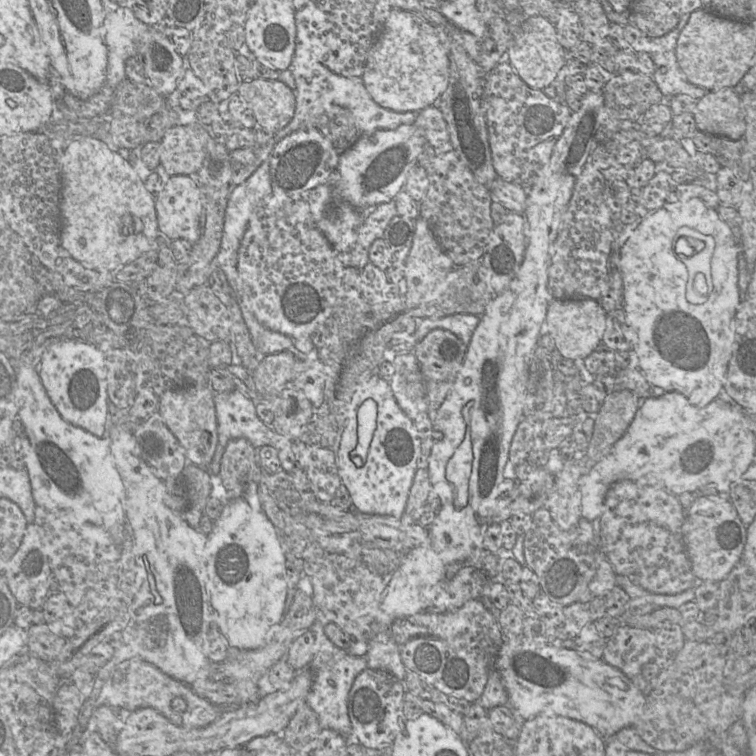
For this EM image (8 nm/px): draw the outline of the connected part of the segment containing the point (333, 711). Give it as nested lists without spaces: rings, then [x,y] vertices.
[[[317,620],[310,628],[315,635],[314,654],[308,667],[313,673],[313,683],[306,702],[316,712],[322,729],[334,730],[349,740],[354,740],[348,713],[348,697],[356,677],[368,668],[367,659],[365,656],[353,656],[334,645],[325,633],[325,625]]]

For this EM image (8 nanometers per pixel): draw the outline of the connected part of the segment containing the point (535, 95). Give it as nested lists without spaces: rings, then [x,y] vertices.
[[[507,59],[501,60],[490,72],[484,103],[493,167],[498,177],[525,189],[531,188],[548,164],[572,111],[564,102],[530,88]]]

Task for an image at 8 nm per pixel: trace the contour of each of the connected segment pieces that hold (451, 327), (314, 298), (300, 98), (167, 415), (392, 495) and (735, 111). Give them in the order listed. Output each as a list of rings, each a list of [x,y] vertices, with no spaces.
[[[453,314],[440,318],[423,318],[419,320],[417,329],[413,334],[421,341],[426,334],[435,329],[444,329],[455,334],[467,346],[479,323],[480,316],[471,314]]]
[[[273,193],[265,198],[253,211],[248,222],[247,229],[242,238],[237,262],[237,291],[244,304],[253,312],[256,319],[269,330],[285,334],[292,339],[309,337],[319,325],[325,325],[326,320],[335,311],[346,304],[346,289],[344,284],[345,274],[344,256],[338,254],[323,233],[318,229],[311,214],[309,202],[305,197],[291,197],[284,193]]]
[[[302,59],[297,69],[291,71],[295,83],[296,109],[292,120],[277,134],[276,139],[302,128],[316,128],[317,119],[329,105],[336,104],[347,108],[353,115],[360,137],[380,129],[395,129],[401,125],[412,125],[417,112],[395,112],[378,105],[367,91],[362,77],[345,77],[332,72],[328,67],[311,59]]]
[[[187,384],[171,388],[159,397],[158,411],[169,430],[181,444],[188,463],[205,469],[210,464],[218,444],[214,394],[209,385]]]
[[[378,372],[358,385],[348,406],[338,408],[337,428],[339,435],[336,445],[336,459],[341,483],[347,488],[353,509],[363,515],[383,515],[400,518],[405,507],[420,456],[421,441],[411,420],[398,405],[389,382],[383,380]]]
[[[733,88],[707,92],[697,101],[693,116],[699,131],[731,140],[744,138],[745,120],[740,96]]]

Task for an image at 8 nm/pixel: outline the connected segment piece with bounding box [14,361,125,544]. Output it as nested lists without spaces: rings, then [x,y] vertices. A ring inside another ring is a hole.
[[[17,361],[14,363],[18,418],[23,423],[18,449],[24,455],[36,508],[72,510],[112,533],[120,544],[125,517],[125,488],[114,464],[110,438],[94,436],[65,421],[49,399],[38,369]]]

